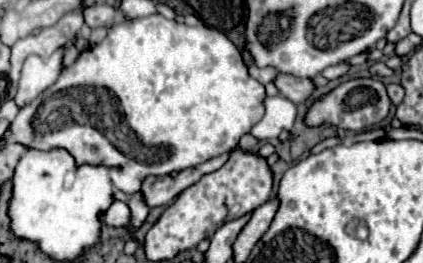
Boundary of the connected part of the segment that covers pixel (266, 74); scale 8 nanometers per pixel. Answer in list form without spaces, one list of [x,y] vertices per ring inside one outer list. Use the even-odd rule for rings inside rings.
[[[251,65],[249,67],[249,73],[255,77],[255,79],[259,79],[259,83],[263,83],[263,85],[267,85],[267,83],[271,83],[271,81],[275,81],[275,77],[279,75],[279,71],[275,69],[275,67],[257,67],[257,65]]]

